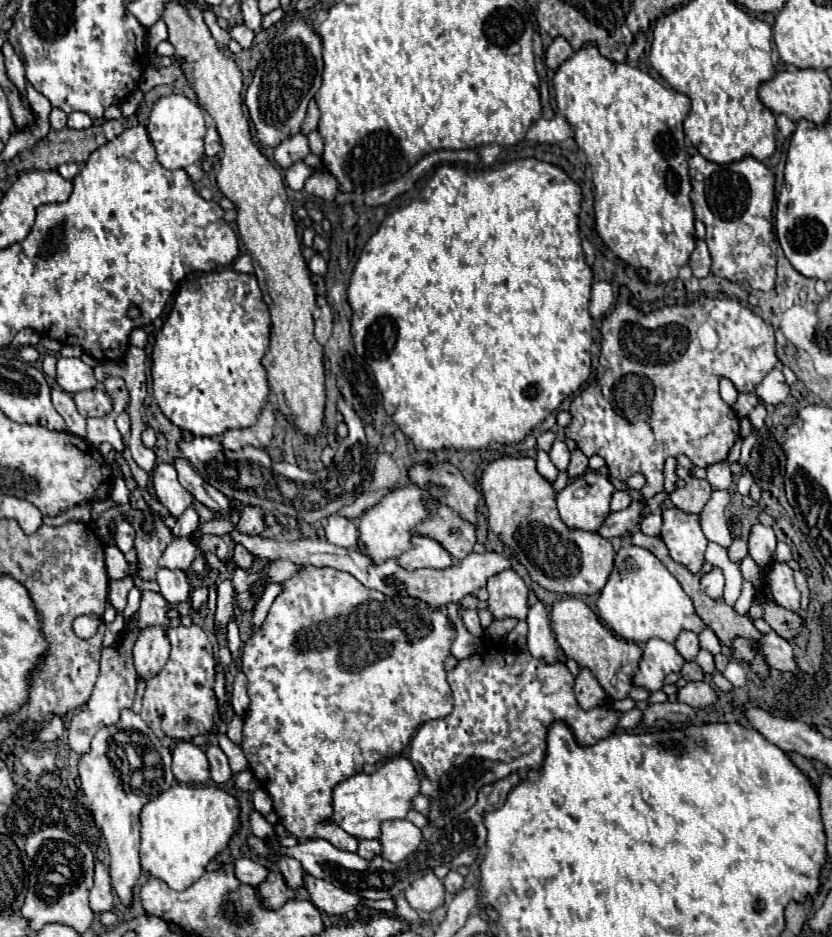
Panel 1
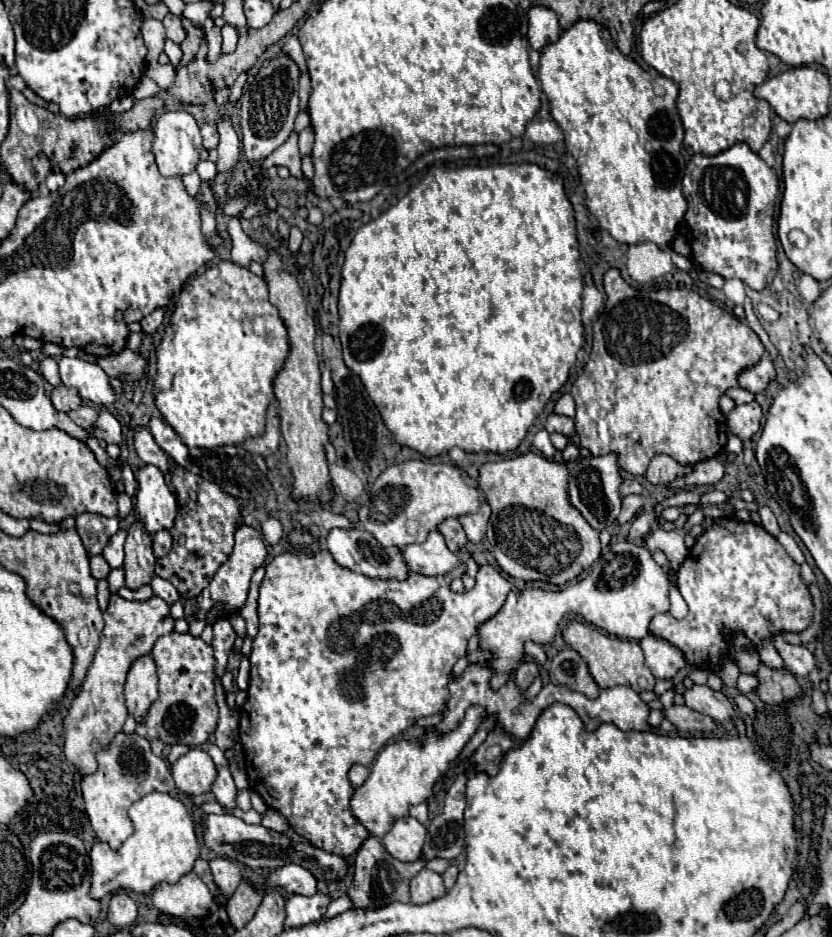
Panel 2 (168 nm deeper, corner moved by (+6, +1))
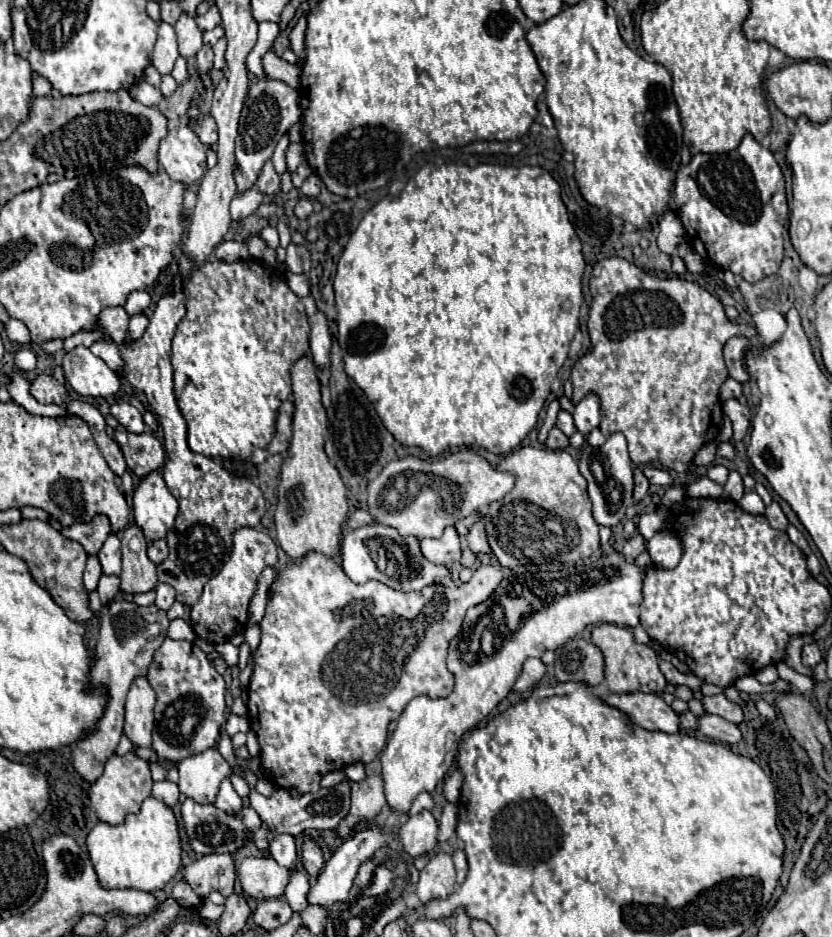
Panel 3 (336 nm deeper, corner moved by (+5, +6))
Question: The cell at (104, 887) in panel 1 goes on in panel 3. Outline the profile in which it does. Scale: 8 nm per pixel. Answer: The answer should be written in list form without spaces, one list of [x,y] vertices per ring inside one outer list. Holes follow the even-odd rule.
[[[148,797],[144,799],[138,813],[130,813],[122,825],[106,825],[98,823],[86,839],[86,847],[90,853],[90,860],[96,869],[98,881],[104,889],[138,889],[138,891],[156,891],[162,889],[178,871],[182,865],[182,845],[180,845],[180,833],[178,833],[178,821],[174,817],[174,811],[160,799]]]

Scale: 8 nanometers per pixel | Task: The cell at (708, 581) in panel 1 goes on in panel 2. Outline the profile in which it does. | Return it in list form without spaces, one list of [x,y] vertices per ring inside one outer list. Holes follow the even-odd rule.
[[[723,516],[695,540],[687,558],[677,570],[677,588],[689,606],[689,614],[683,620],[675,620],[669,612],[661,612],[651,618],[649,632],[679,648],[685,654],[687,664],[695,668],[721,670],[729,658],[729,640],[733,634],[743,634],[753,650],[759,650],[763,640],[779,632],[803,632],[813,620],[813,598],[801,578],[801,568],[789,558],[783,546],[763,526],[755,522],[743,522],[737,516]]]

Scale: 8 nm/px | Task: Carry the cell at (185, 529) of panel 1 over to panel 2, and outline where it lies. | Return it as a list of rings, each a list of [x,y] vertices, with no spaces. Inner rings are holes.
[[[161,530],[161,532],[153,534],[153,554],[157,558],[165,556],[169,552],[169,548],[171,548],[171,534],[169,534],[169,530]]]

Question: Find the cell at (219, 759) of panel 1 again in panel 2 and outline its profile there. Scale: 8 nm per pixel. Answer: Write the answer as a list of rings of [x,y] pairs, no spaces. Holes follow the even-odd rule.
[[[219,766],[217,768],[219,774],[217,774],[217,780],[213,784],[213,794],[215,794],[215,800],[227,810],[231,812],[235,808],[235,794],[237,794],[237,786],[231,778],[231,772],[227,766]]]

